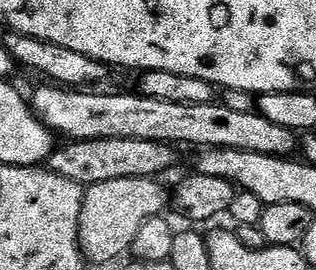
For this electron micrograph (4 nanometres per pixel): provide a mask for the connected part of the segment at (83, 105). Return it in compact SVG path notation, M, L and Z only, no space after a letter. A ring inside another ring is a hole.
M51 83L30 94L34 109L51 132L63 139L145 139L172 147L199 145L203 149L236 149L274 157L291 157L297 149L297 137L277 123L269 123L258 111L232 111L222 103L165 103L149 99L138 91L132 93L99 93L103 91L72 91Z

